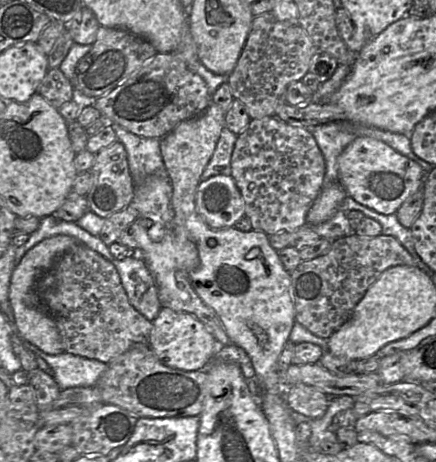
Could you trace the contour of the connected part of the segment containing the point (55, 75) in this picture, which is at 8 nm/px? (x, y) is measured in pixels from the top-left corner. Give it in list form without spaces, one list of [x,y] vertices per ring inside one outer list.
[[[59,68],[48,69],[38,93],[58,109],[78,97],[73,84]]]

